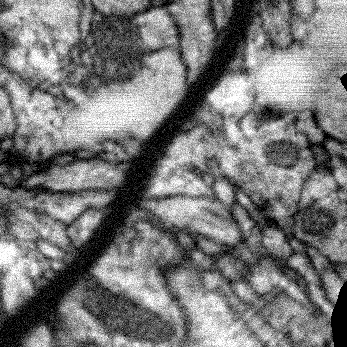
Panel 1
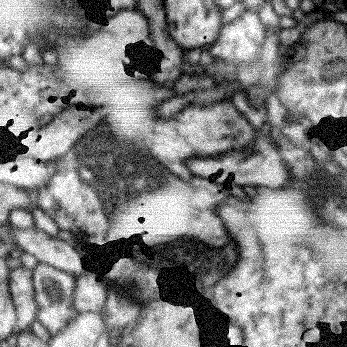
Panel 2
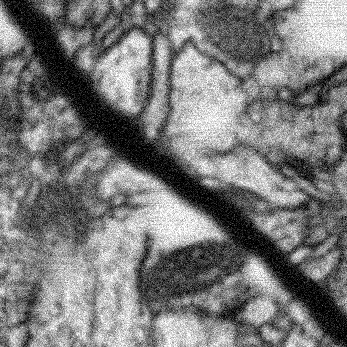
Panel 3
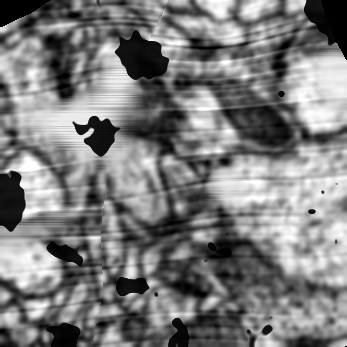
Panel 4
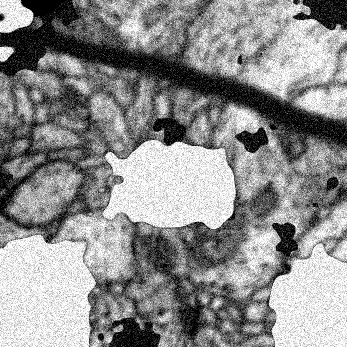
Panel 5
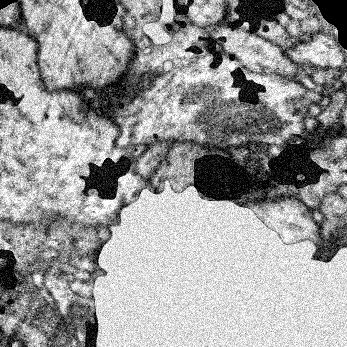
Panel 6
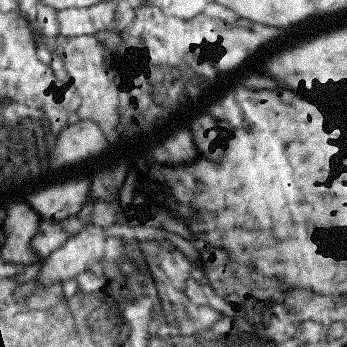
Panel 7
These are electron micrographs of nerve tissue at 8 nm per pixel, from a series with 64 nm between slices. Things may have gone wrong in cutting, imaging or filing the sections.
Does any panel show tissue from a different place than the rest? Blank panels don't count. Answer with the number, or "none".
none

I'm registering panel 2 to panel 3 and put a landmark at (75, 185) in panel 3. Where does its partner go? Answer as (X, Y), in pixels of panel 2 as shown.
(294, 165)

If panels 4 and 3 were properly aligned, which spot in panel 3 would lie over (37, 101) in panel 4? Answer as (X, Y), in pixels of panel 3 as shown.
(284, 130)

